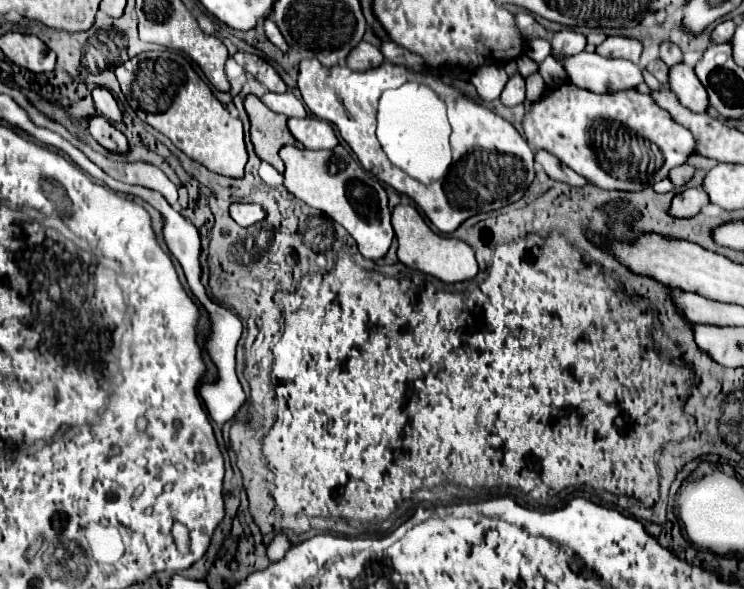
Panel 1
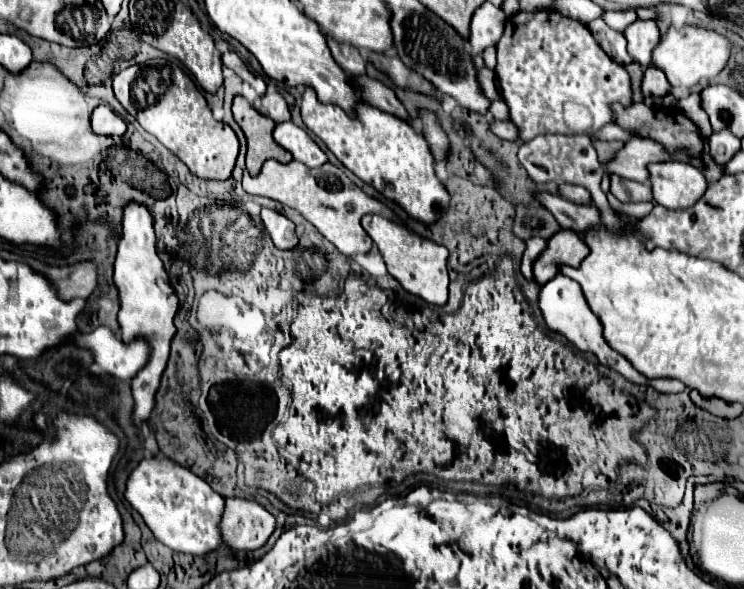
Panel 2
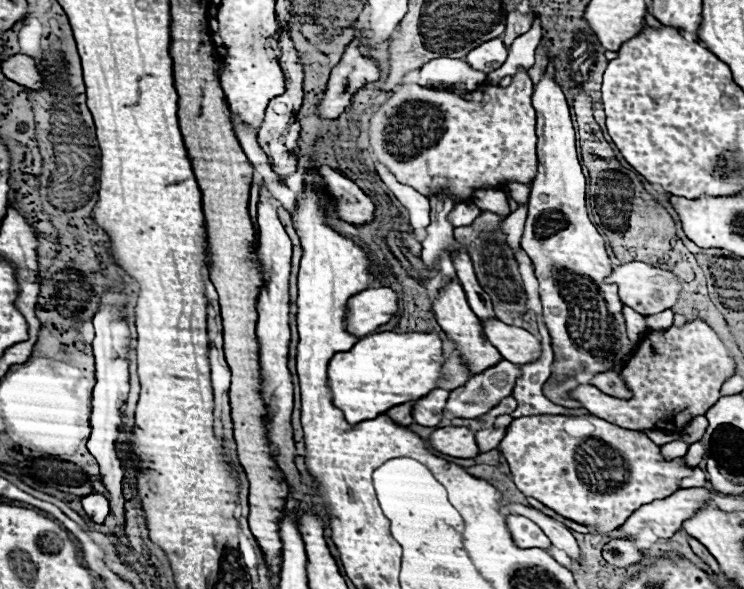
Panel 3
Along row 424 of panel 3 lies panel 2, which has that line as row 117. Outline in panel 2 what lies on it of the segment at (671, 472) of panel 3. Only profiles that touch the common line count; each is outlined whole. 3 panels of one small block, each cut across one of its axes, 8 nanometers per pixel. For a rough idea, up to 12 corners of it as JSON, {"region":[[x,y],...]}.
{"region":[[516,12],[496,78],[522,144],[632,106],[588,26]]}

